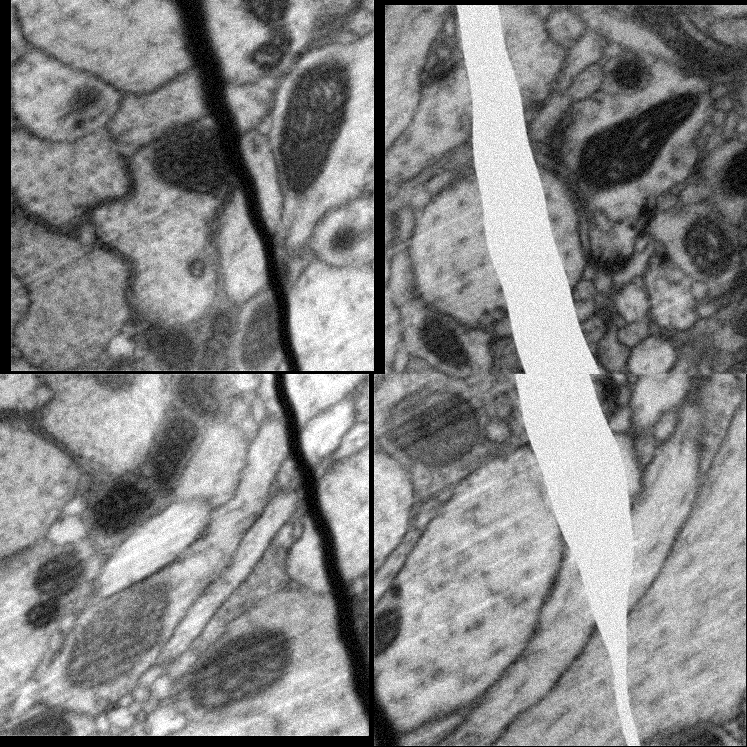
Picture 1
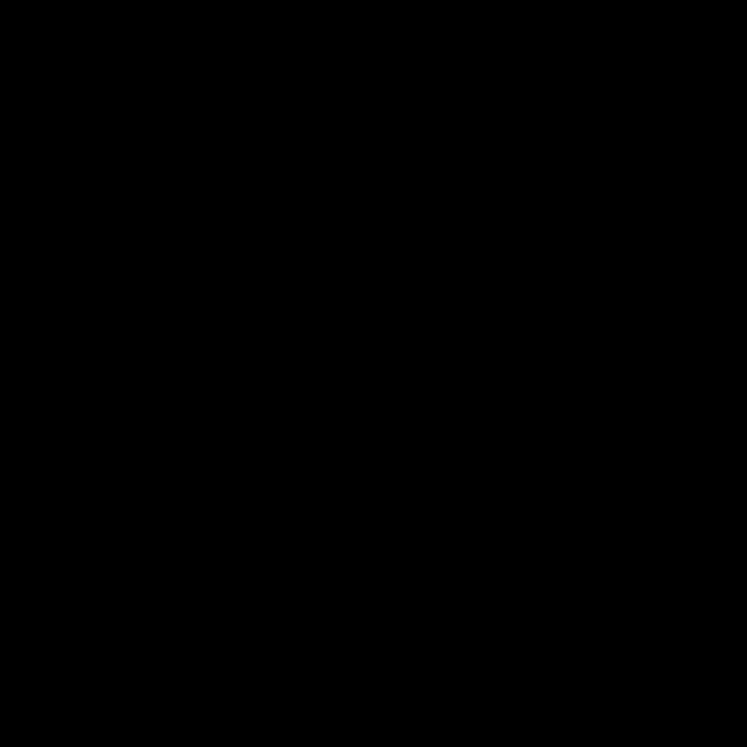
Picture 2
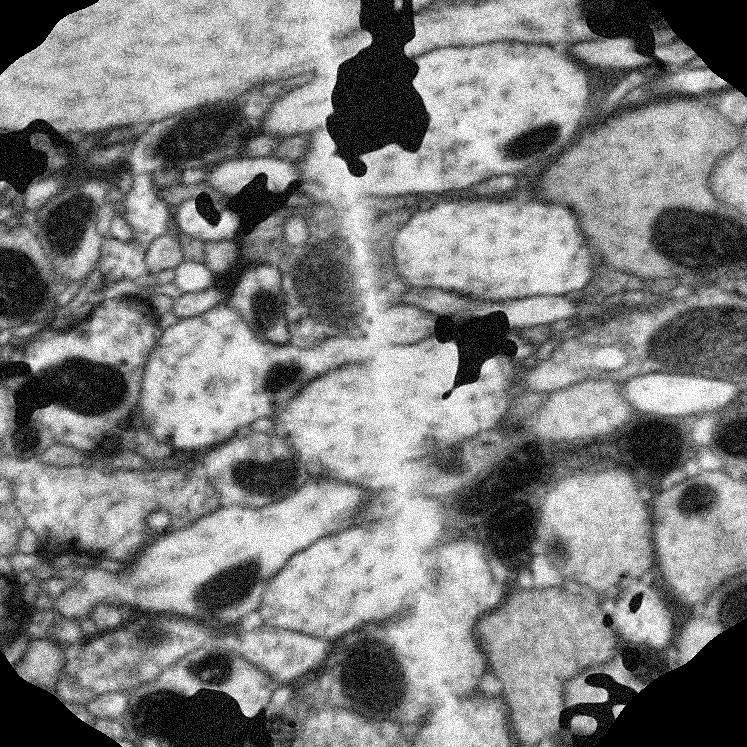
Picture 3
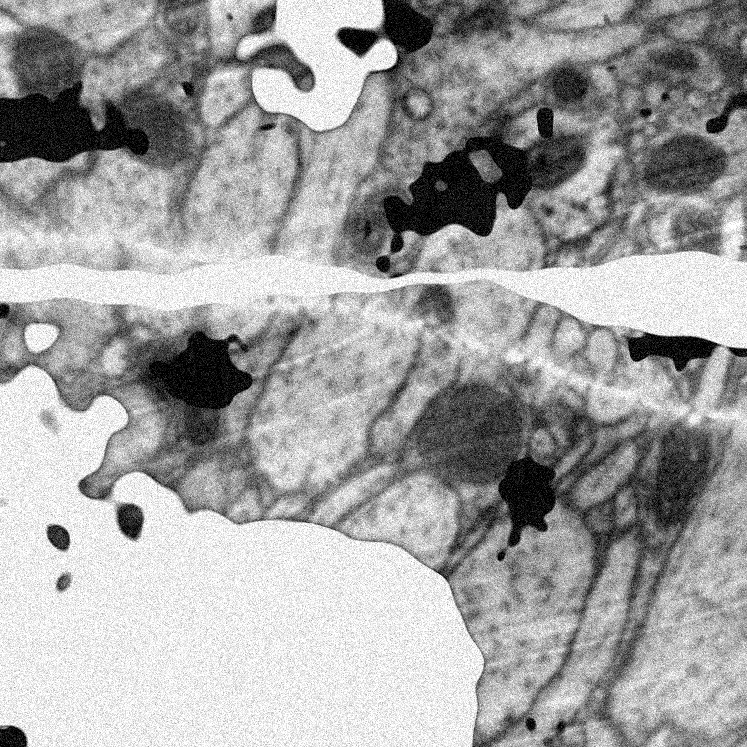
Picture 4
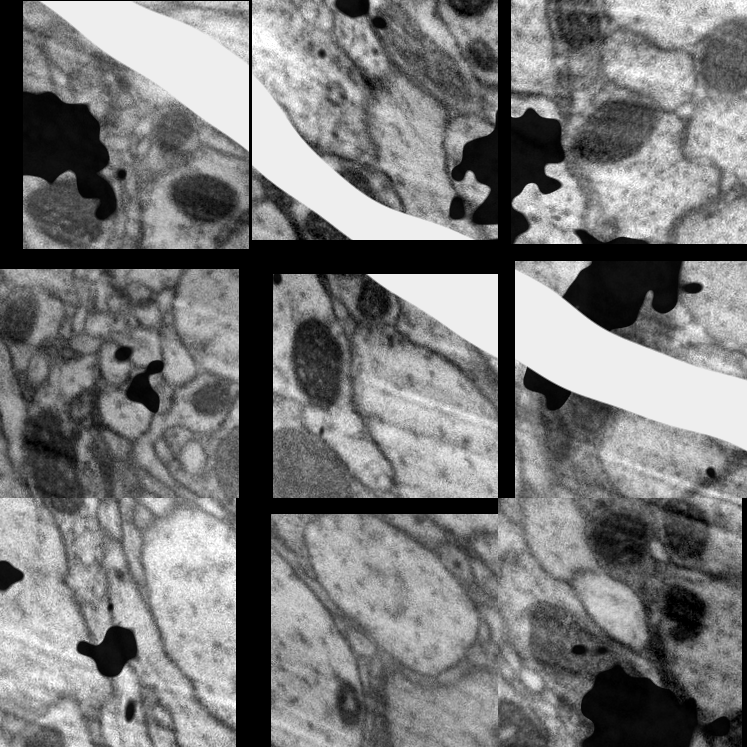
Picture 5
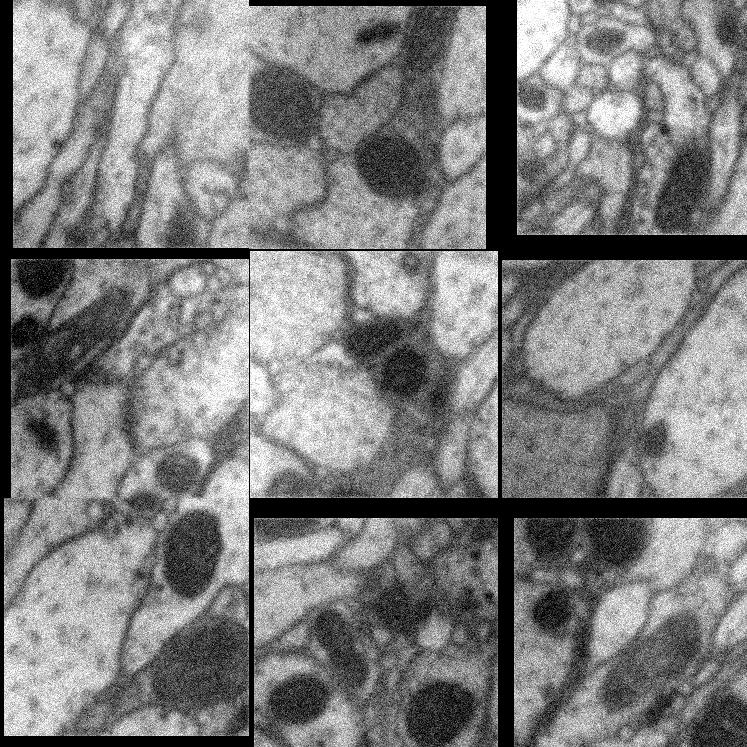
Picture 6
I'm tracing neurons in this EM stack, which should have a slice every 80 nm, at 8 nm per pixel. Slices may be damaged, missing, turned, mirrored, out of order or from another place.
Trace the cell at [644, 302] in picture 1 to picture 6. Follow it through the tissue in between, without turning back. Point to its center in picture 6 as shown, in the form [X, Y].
[624, 71]

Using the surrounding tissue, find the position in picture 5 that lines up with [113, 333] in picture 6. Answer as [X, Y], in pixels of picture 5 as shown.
[399, 61]

